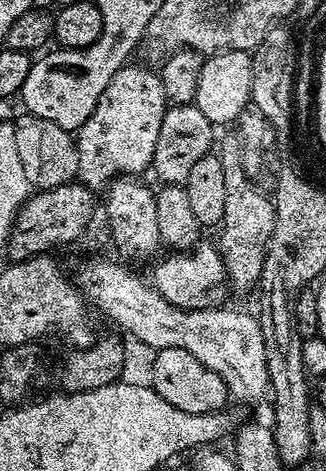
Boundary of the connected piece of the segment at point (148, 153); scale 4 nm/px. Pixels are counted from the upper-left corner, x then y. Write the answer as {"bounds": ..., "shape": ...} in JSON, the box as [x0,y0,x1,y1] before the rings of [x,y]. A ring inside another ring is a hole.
{"bounds":[77,63,168,190],"shape":[[[127,63],[112,74],[112,82],[108,82],[108,90],[100,94],[96,110],[92,110],[88,122],[77,129],[77,175],[91,190],[105,189],[119,176],[138,176],[153,165],[156,138],[160,138],[160,122],[164,122],[168,101],[161,75],[155,69],[153,72],[134,63]]]}

